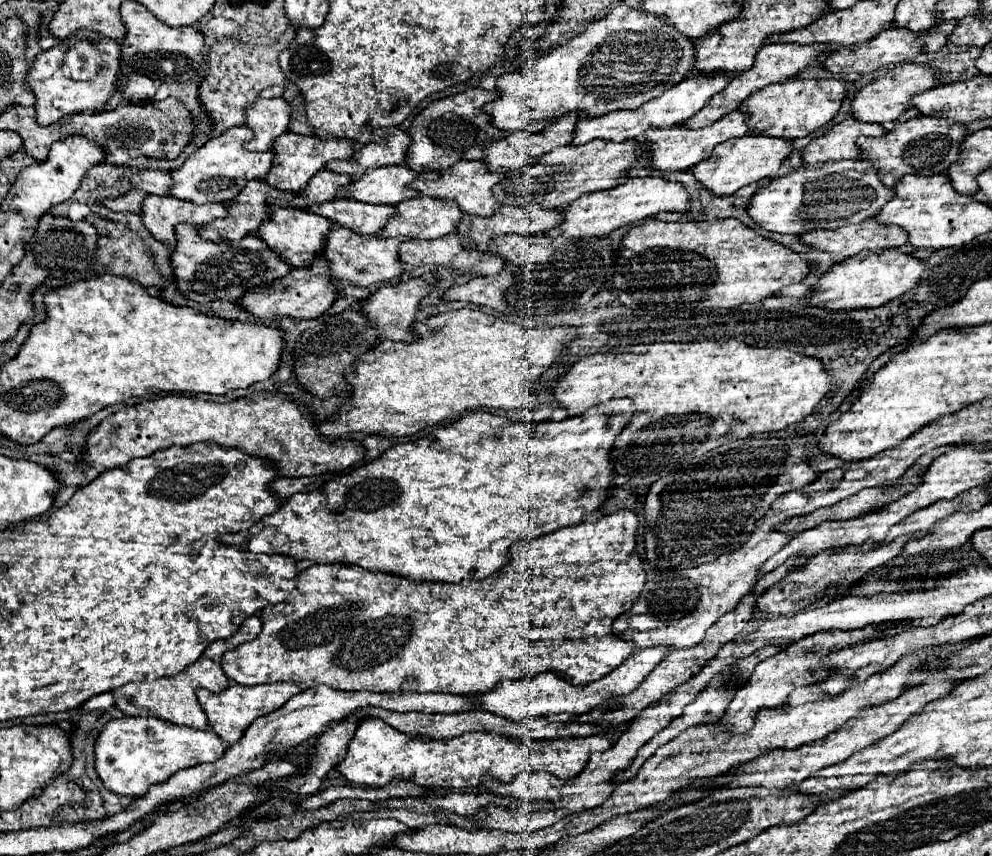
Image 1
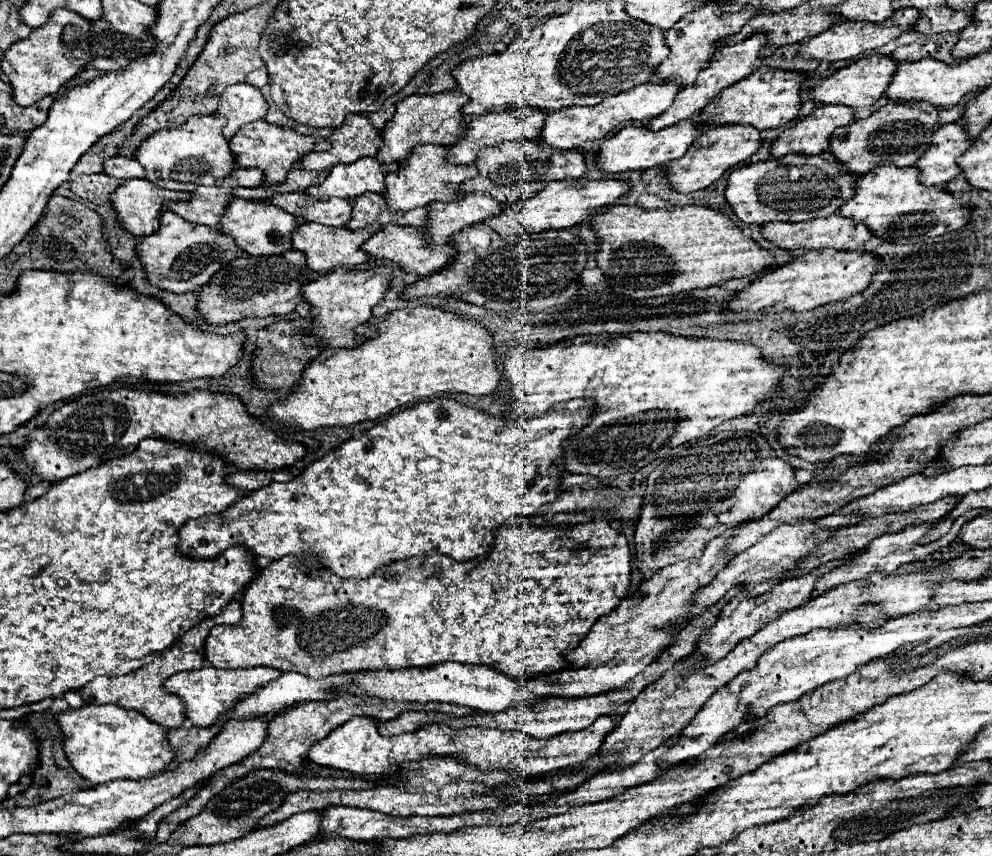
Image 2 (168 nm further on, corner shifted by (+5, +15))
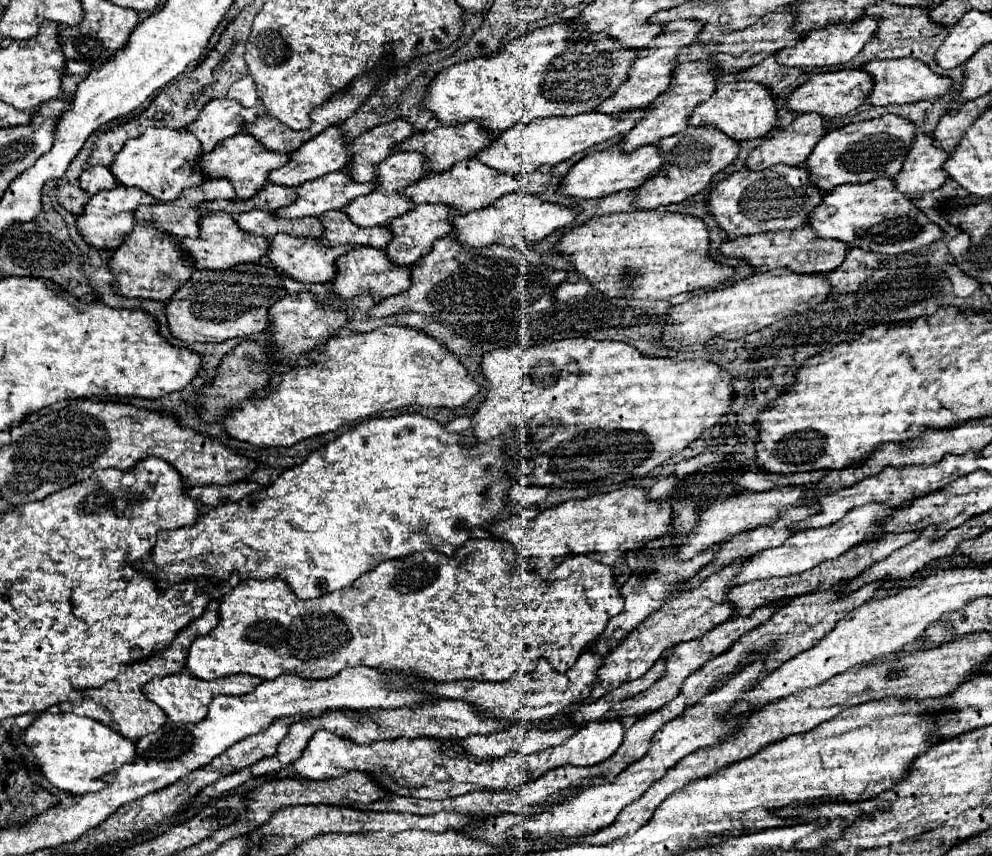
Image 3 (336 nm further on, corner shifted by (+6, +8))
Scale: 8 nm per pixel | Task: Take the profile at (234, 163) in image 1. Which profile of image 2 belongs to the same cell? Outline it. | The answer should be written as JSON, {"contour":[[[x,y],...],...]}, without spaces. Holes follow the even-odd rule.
{"contour":[[[192,116],[184,124],[168,130],[158,130],[142,142],[134,158],[144,166],[146,180],[158,188],[168,188],[176,192],[194,192],[202,184],[214,184],[218,178],[226,178],[234,168],[234,156],[230,156],[228,140],[222,136],[222,126],[226,120],[216,116]]]}

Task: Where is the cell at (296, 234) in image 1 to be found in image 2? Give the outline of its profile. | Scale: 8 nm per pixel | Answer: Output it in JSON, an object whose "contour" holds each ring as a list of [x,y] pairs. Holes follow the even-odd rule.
{"contour":[[[234,198],[226,214],[220,220],[220,232],[228,234],[234,238],[234,242],[250,256],[266,256],[266,254],[282,254],[292,248],[290,236],[294,228],[298,226],[298,218],[290,216],[282,208],[270,204],[270,202],[250,202],[242,198]]]}

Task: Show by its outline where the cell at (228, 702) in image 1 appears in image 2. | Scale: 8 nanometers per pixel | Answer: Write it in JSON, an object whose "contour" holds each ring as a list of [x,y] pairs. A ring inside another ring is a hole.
{"contour":[[[204,666],[198,670],[188,670],[188,672],[178,672],[164,680],[164,690],[170,694],[178,694],[182,704],[184,704],[184,716],[190,720],[194,726],[212,726],[220,714],[226,714],[232,710],[232,706],[242,698],[246,692],[254,692],[262,688],[266,682],[276,680],[280,676],[278,670],[266,668],[266,666],[256,666],[256,668],[238,668],[238,670],[218,670],[214,666]]]}

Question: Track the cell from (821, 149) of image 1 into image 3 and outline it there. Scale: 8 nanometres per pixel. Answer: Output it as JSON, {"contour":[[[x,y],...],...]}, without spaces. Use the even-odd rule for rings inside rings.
{"contour":[[[799,115],[789,127],[775,129],[773,135],[747,157],[747,167],[761,171],[779,163],[803,165],[825,133],[827,121],[821,115]]]}

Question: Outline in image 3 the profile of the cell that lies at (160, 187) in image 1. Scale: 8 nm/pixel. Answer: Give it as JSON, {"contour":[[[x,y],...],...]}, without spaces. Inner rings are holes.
{"contour":[[[95,165],[95,167],[87,167],[83,173],[81,173],[81,177],[79,177],[79,185],[81,185],[81,189],[85,189],[87,193],[91,193],[91,195],[95,195],[95,193],[99,193],[99,191],[109,191],[109,189],[115,189],[117,185],[119,185],[119,181],[115,179],[115,175],[113,175],[113,171],[109,169],[109,167],[105,167],[105,165]]]}

